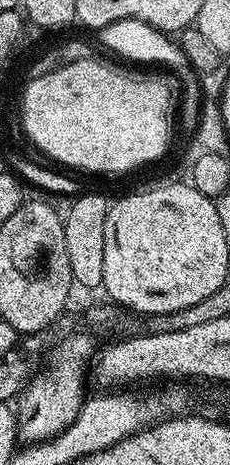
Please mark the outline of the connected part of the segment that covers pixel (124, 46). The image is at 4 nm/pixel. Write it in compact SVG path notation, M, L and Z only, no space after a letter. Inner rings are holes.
M125 19L97 28L96 35L108 50L115 51L119 55L117 56L119 60L129 61L131 64L155 63L158 67L171 67L182 82L182 127L186 133L193 133L197 129L198 119L201 117L200 79L194 68L190 66L179 44L167 32L158 31L152 25L139 19ZM126 59L131 59L131 61Z

